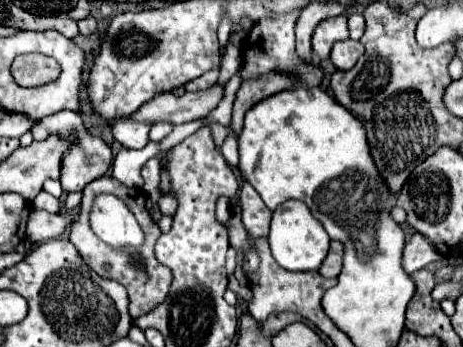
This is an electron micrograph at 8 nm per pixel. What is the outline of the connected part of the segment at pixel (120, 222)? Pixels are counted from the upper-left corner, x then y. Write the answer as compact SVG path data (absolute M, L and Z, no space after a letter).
M97 194L91 214L91 228L103 242L121 248L121 246L139 246L143 242L143 232L119 196Z

